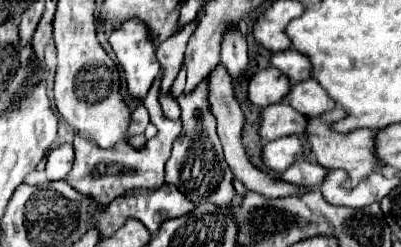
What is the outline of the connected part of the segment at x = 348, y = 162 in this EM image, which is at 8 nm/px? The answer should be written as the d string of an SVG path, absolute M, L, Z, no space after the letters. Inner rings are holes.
M335 106L331 112L319 116L319 118L309 118L309 128L307 128L307 138L311 144L311 152L317 156L317 162L325 168L343 168L349 174L349 180L345 184L349 184L349 188L353 188L353 184L369 178L375 172L381 172L385 166L377 160L377 130L353 130L349 134L341 134L335 132L331 128L331 124L343 120L345 112L341 106Z

